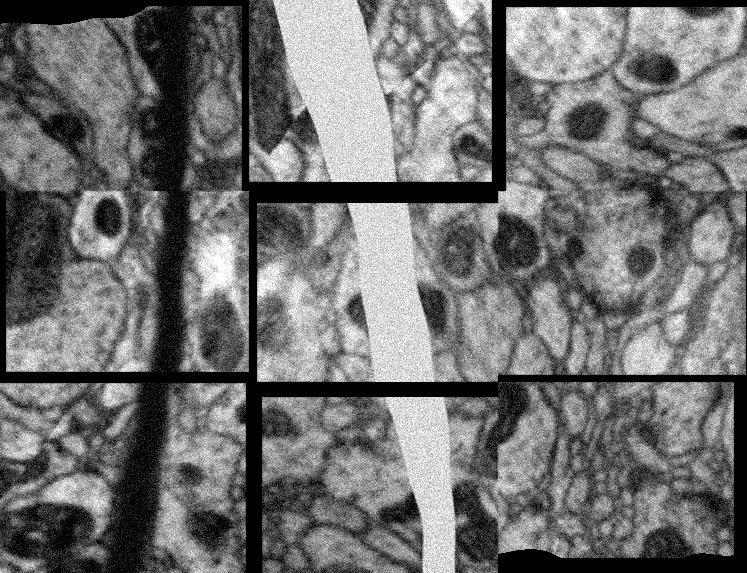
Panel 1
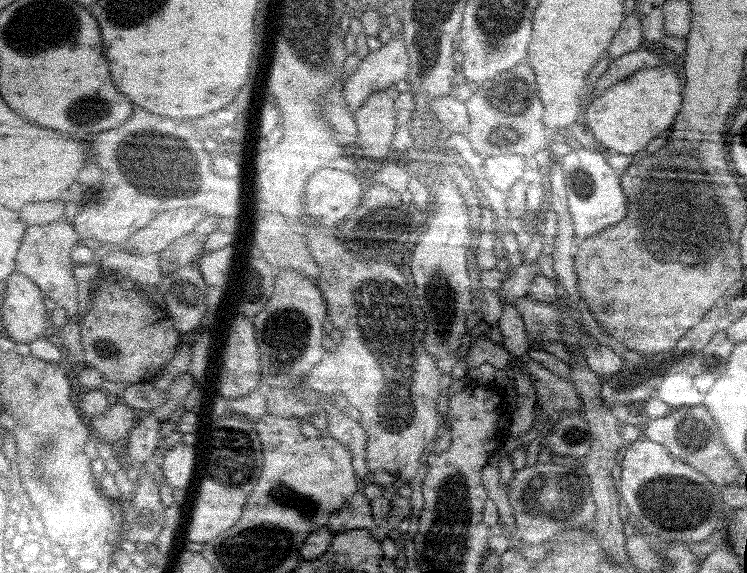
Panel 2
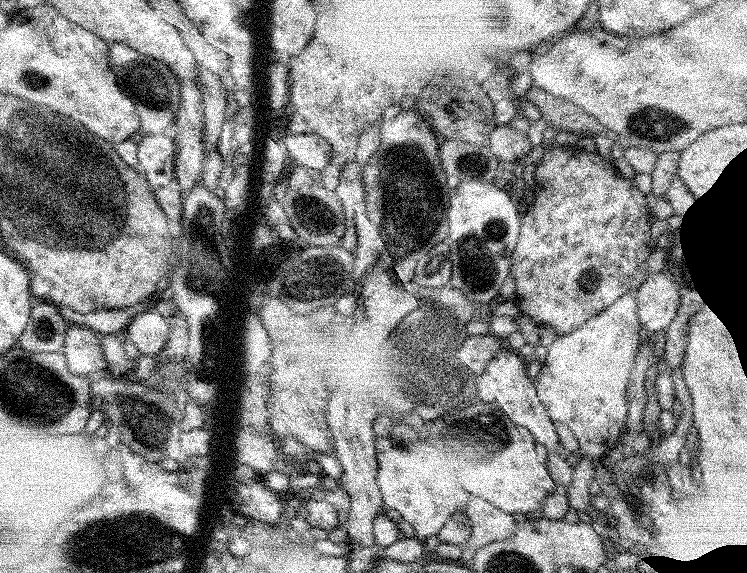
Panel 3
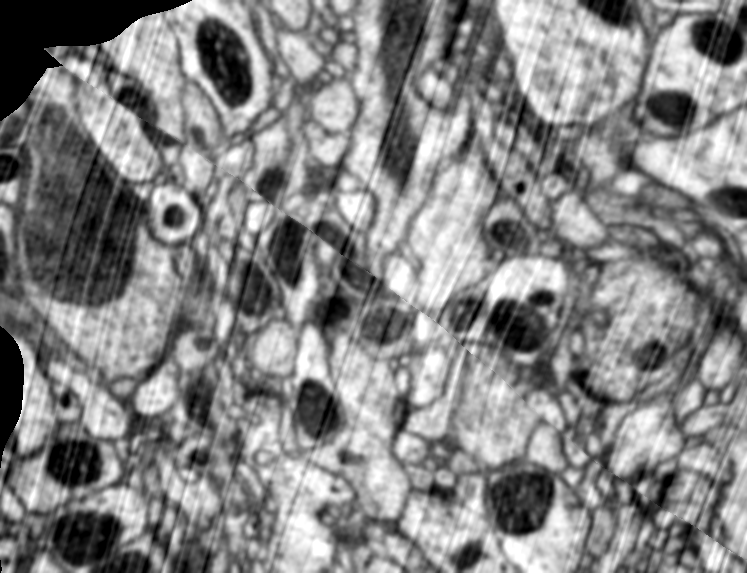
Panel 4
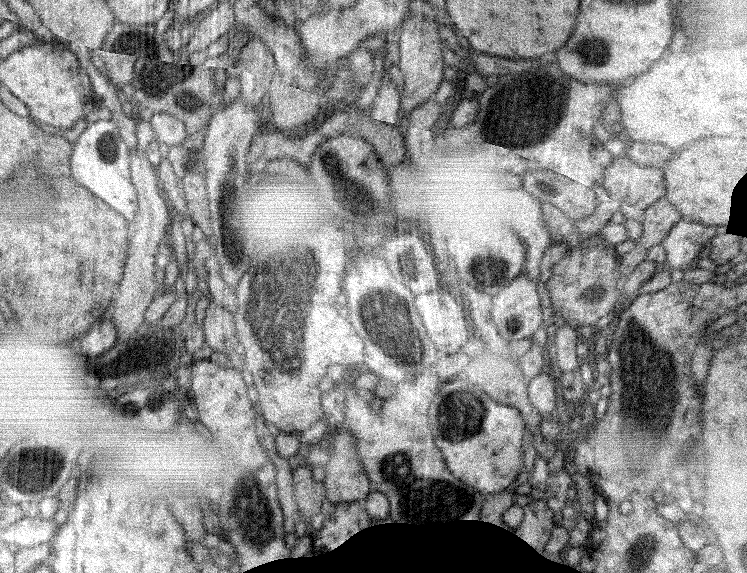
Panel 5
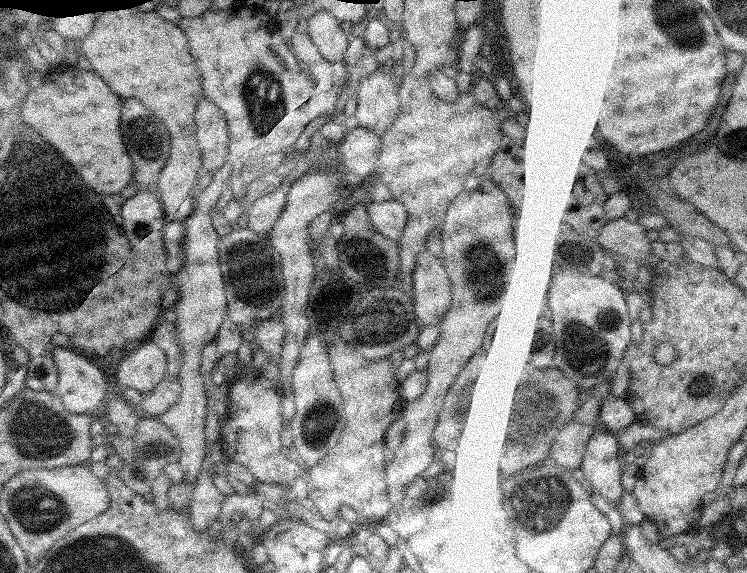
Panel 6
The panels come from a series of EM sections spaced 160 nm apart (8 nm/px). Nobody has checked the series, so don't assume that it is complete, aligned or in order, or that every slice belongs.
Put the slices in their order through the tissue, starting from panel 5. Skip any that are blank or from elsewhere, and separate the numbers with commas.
5, 2, 1, 4, 6, 3

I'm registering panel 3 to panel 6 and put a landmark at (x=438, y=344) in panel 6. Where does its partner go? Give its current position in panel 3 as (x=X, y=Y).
(x=384, y=296)

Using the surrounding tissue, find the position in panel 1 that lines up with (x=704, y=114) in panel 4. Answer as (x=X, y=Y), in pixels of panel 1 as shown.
(x=680, y=64)

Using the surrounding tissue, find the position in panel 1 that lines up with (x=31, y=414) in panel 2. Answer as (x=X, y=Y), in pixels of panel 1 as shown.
(x=716, y=340)

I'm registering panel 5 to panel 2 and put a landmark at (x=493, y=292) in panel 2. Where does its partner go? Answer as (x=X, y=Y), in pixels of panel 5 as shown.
(x=191, y=260)

